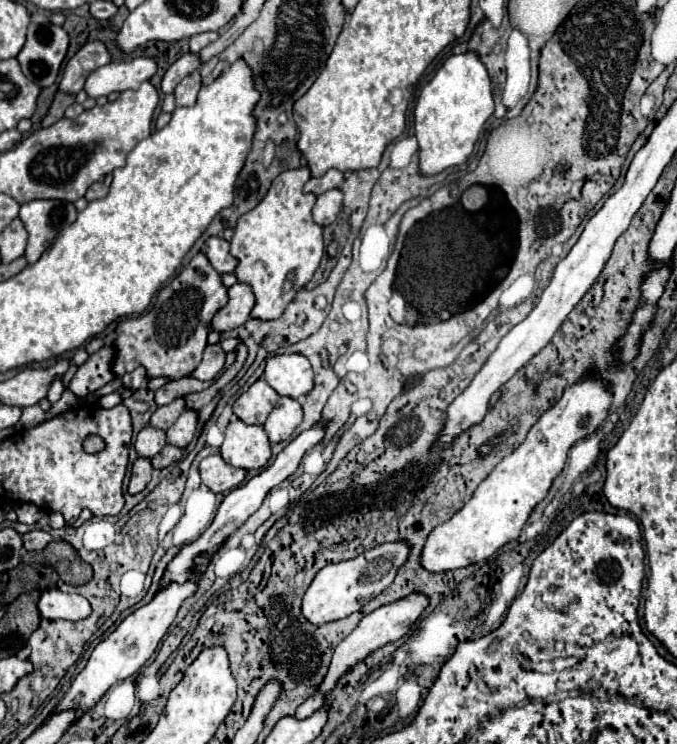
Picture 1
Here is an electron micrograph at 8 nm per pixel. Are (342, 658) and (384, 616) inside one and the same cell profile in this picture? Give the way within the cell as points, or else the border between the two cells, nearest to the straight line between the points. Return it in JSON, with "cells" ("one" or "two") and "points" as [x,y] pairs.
{"cells":"one","points":[[363,637]]}

